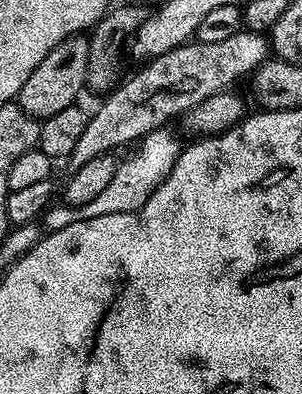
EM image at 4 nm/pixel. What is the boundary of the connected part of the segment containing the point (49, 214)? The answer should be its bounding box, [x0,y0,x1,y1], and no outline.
[41,127,181,233]

